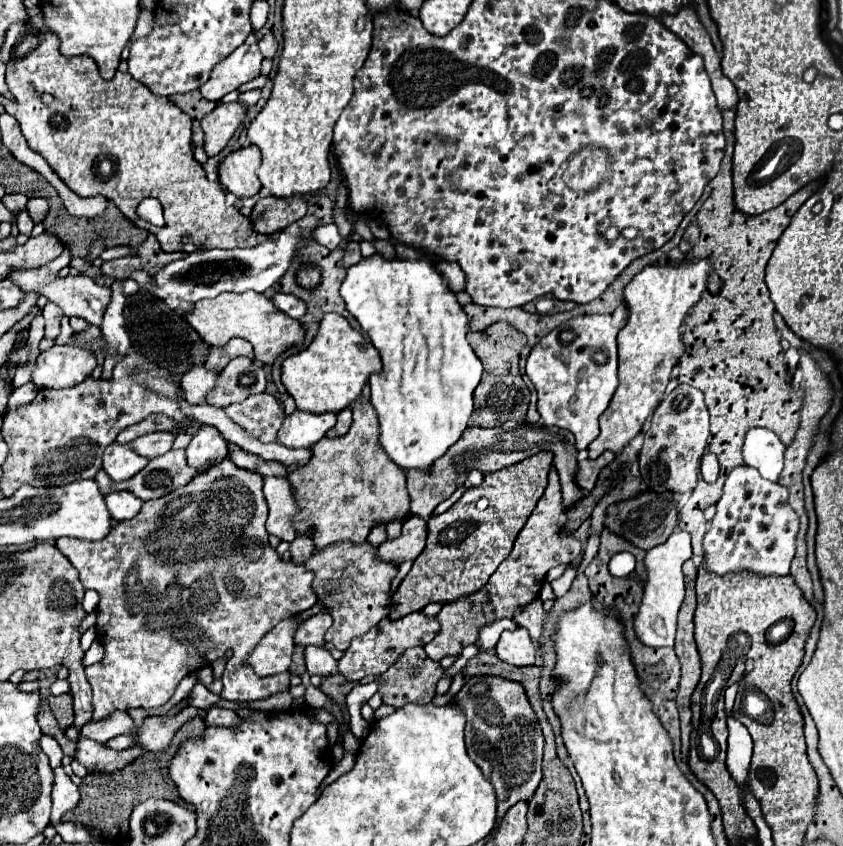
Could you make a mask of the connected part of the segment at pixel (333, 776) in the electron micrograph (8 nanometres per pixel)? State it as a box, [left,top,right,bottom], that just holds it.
[320,752,355,790]

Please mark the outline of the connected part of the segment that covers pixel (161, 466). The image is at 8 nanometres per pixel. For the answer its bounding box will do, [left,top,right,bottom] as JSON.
[95,450,197,500]

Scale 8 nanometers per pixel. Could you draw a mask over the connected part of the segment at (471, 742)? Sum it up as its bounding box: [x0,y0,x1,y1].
[455,676,543,820]

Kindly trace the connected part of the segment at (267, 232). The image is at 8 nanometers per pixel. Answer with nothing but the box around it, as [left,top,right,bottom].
[249,196,307,236]

